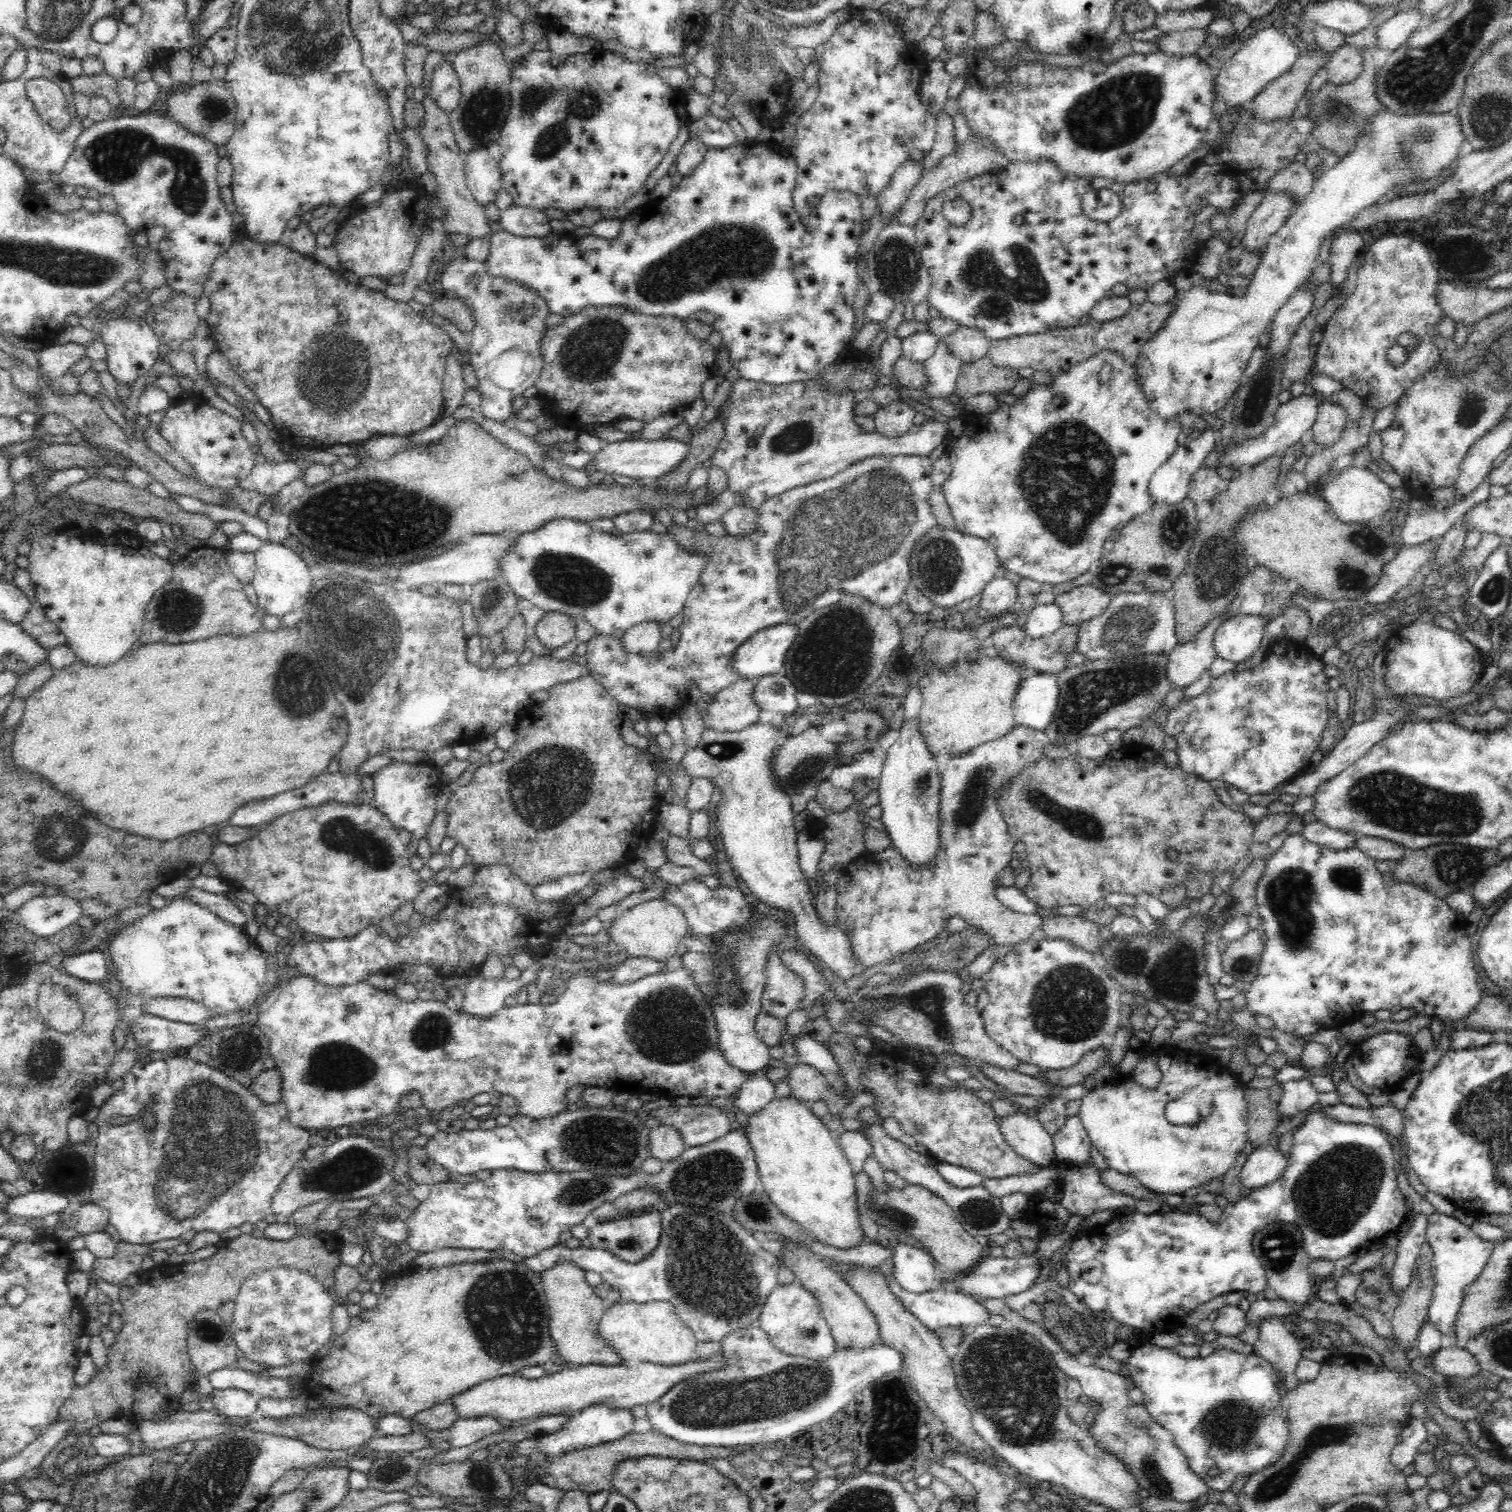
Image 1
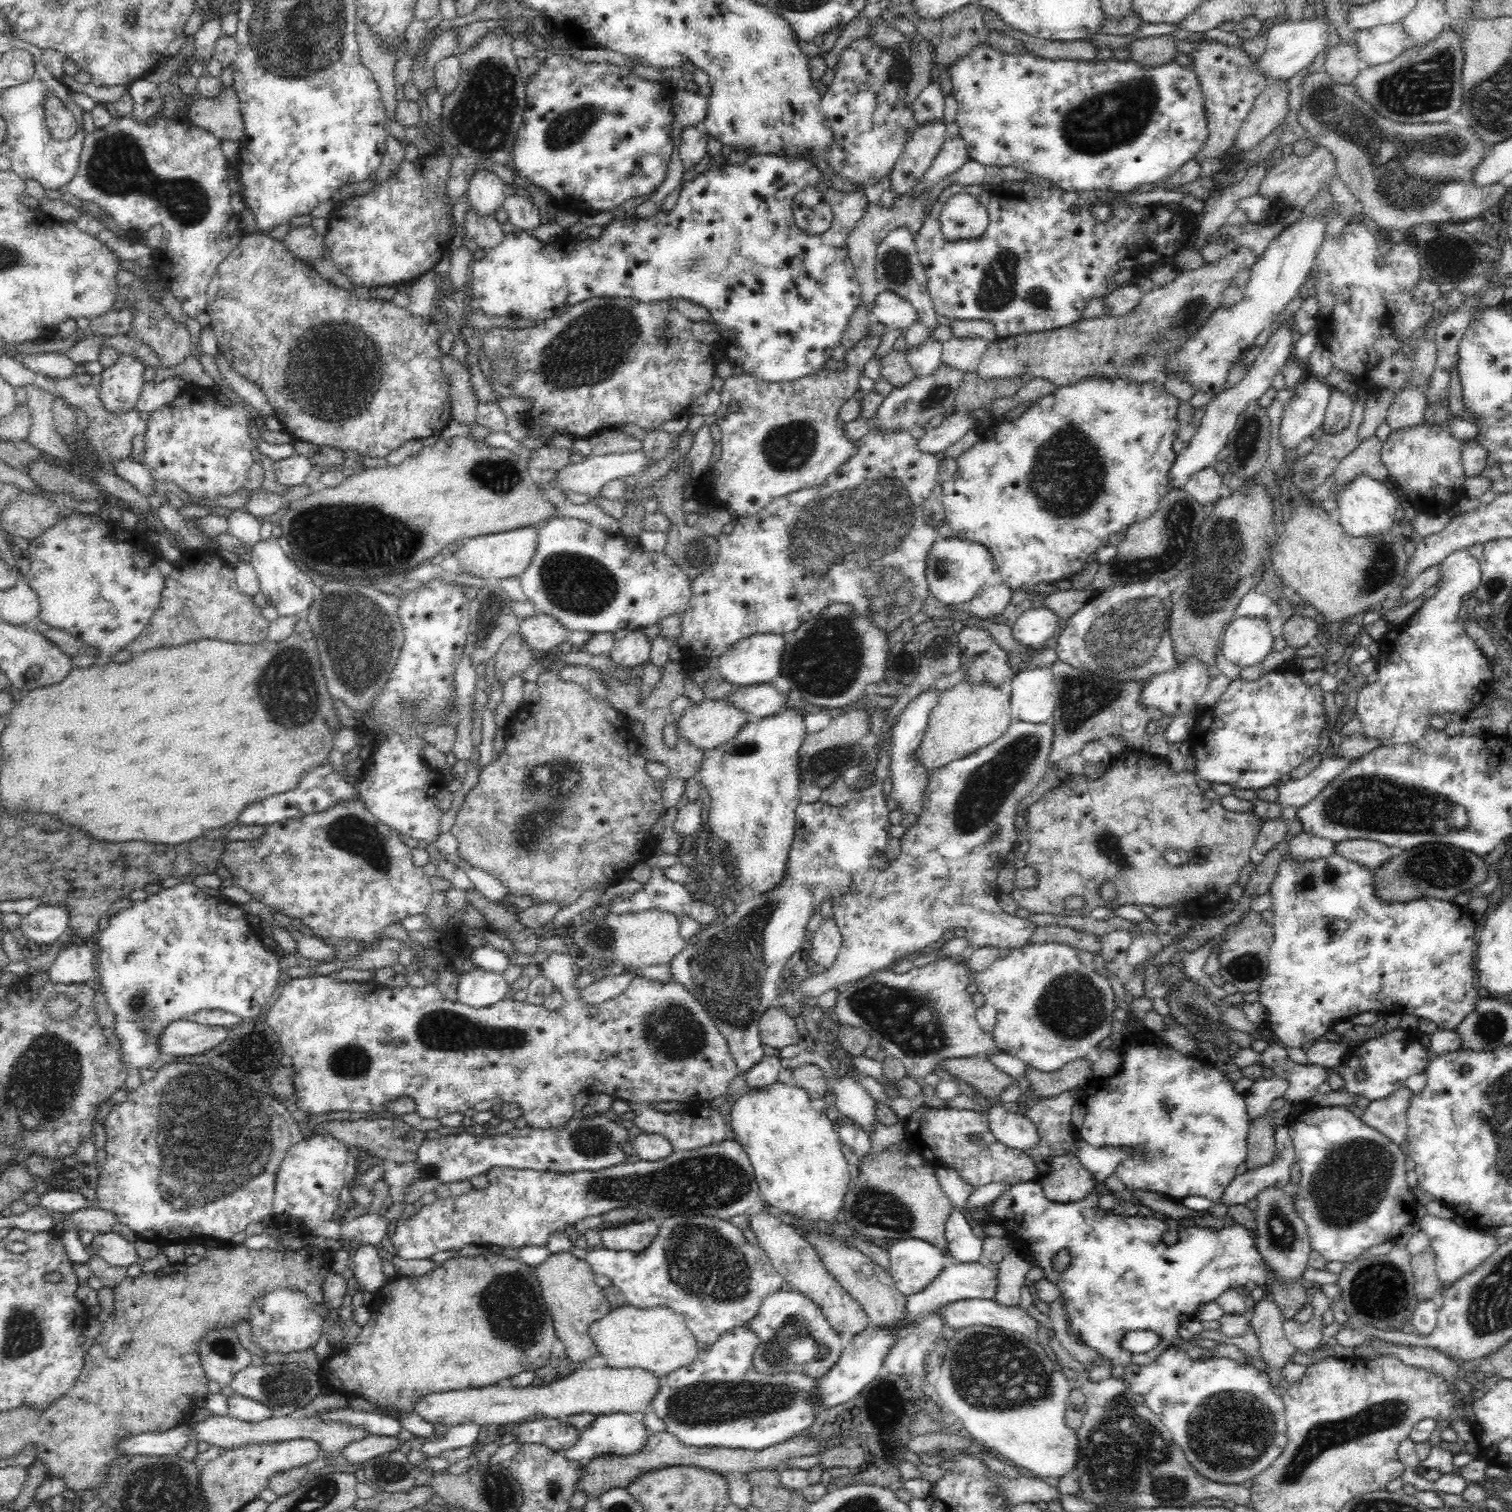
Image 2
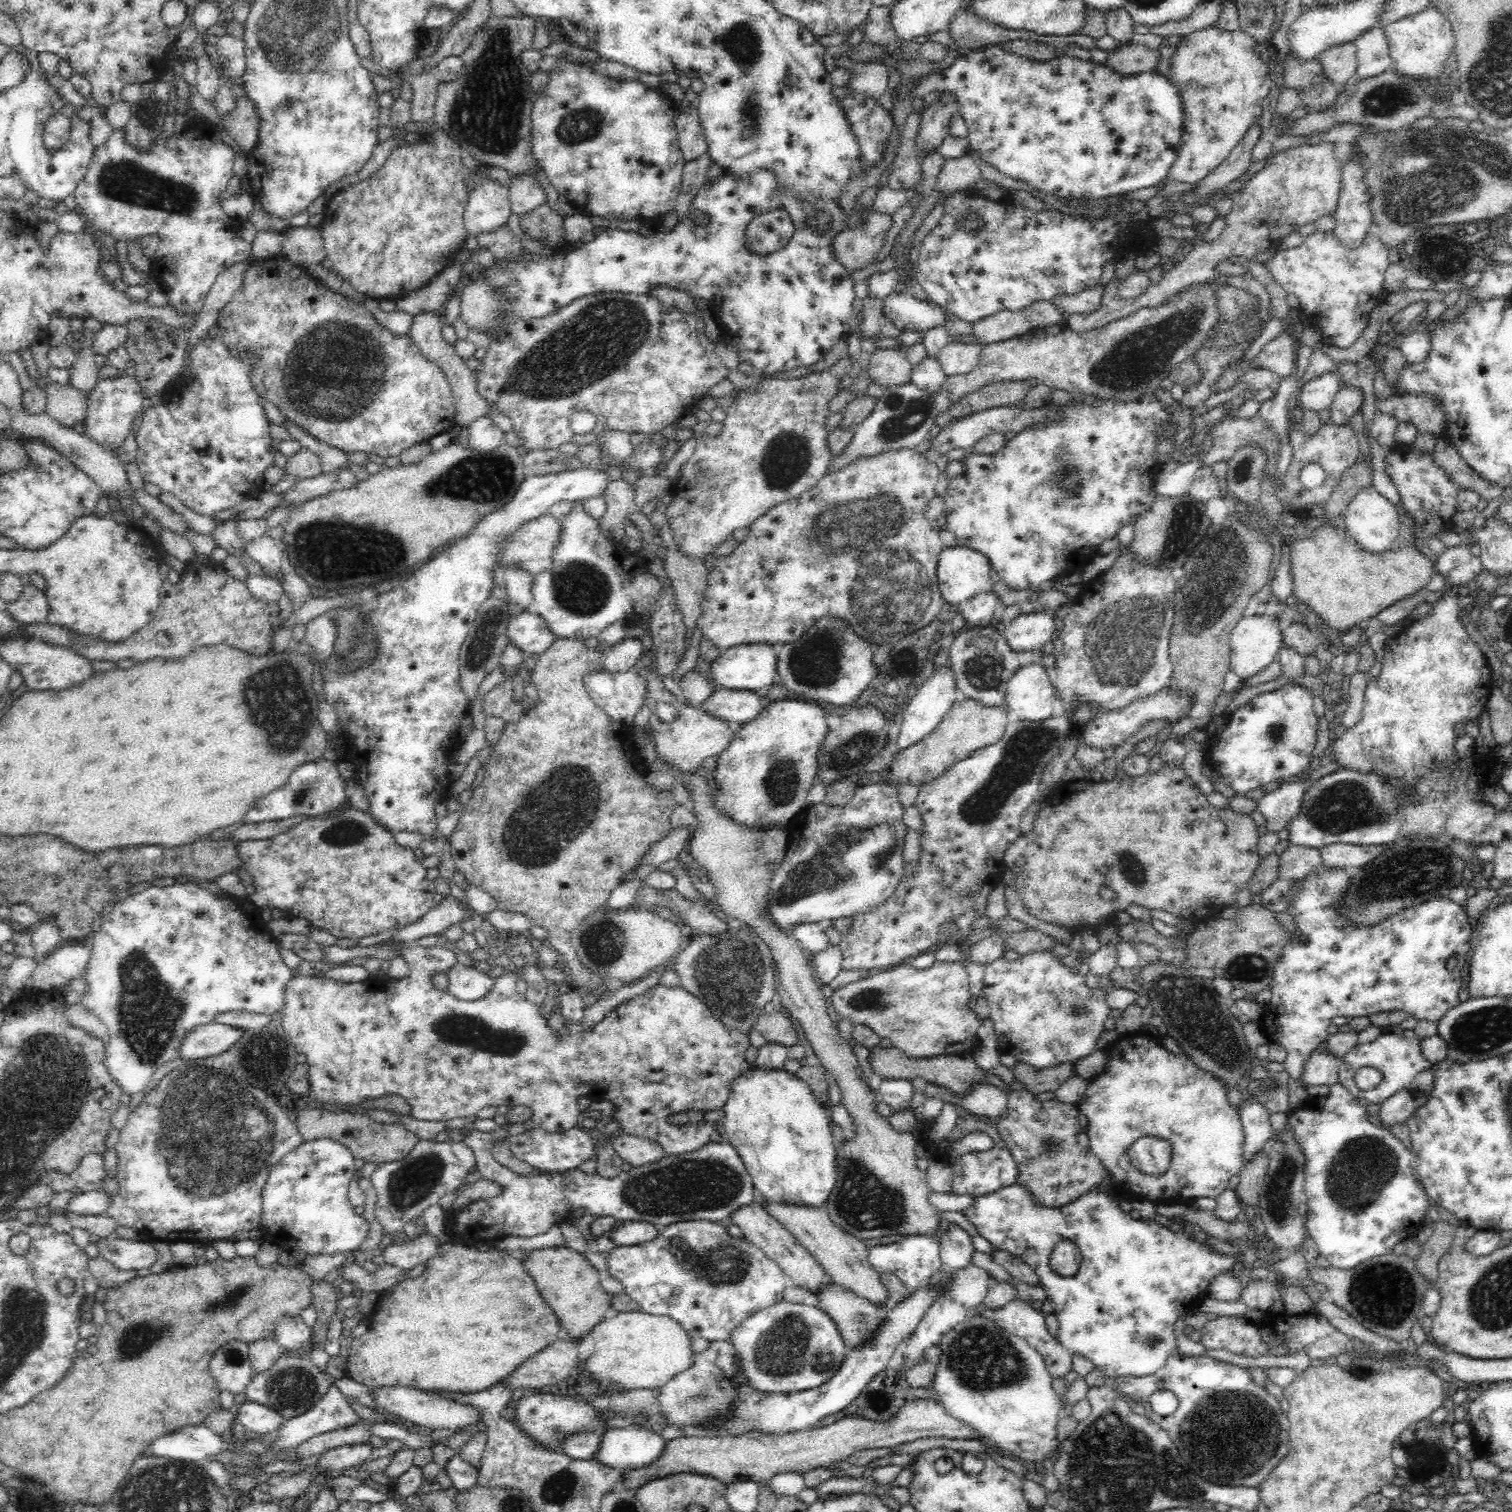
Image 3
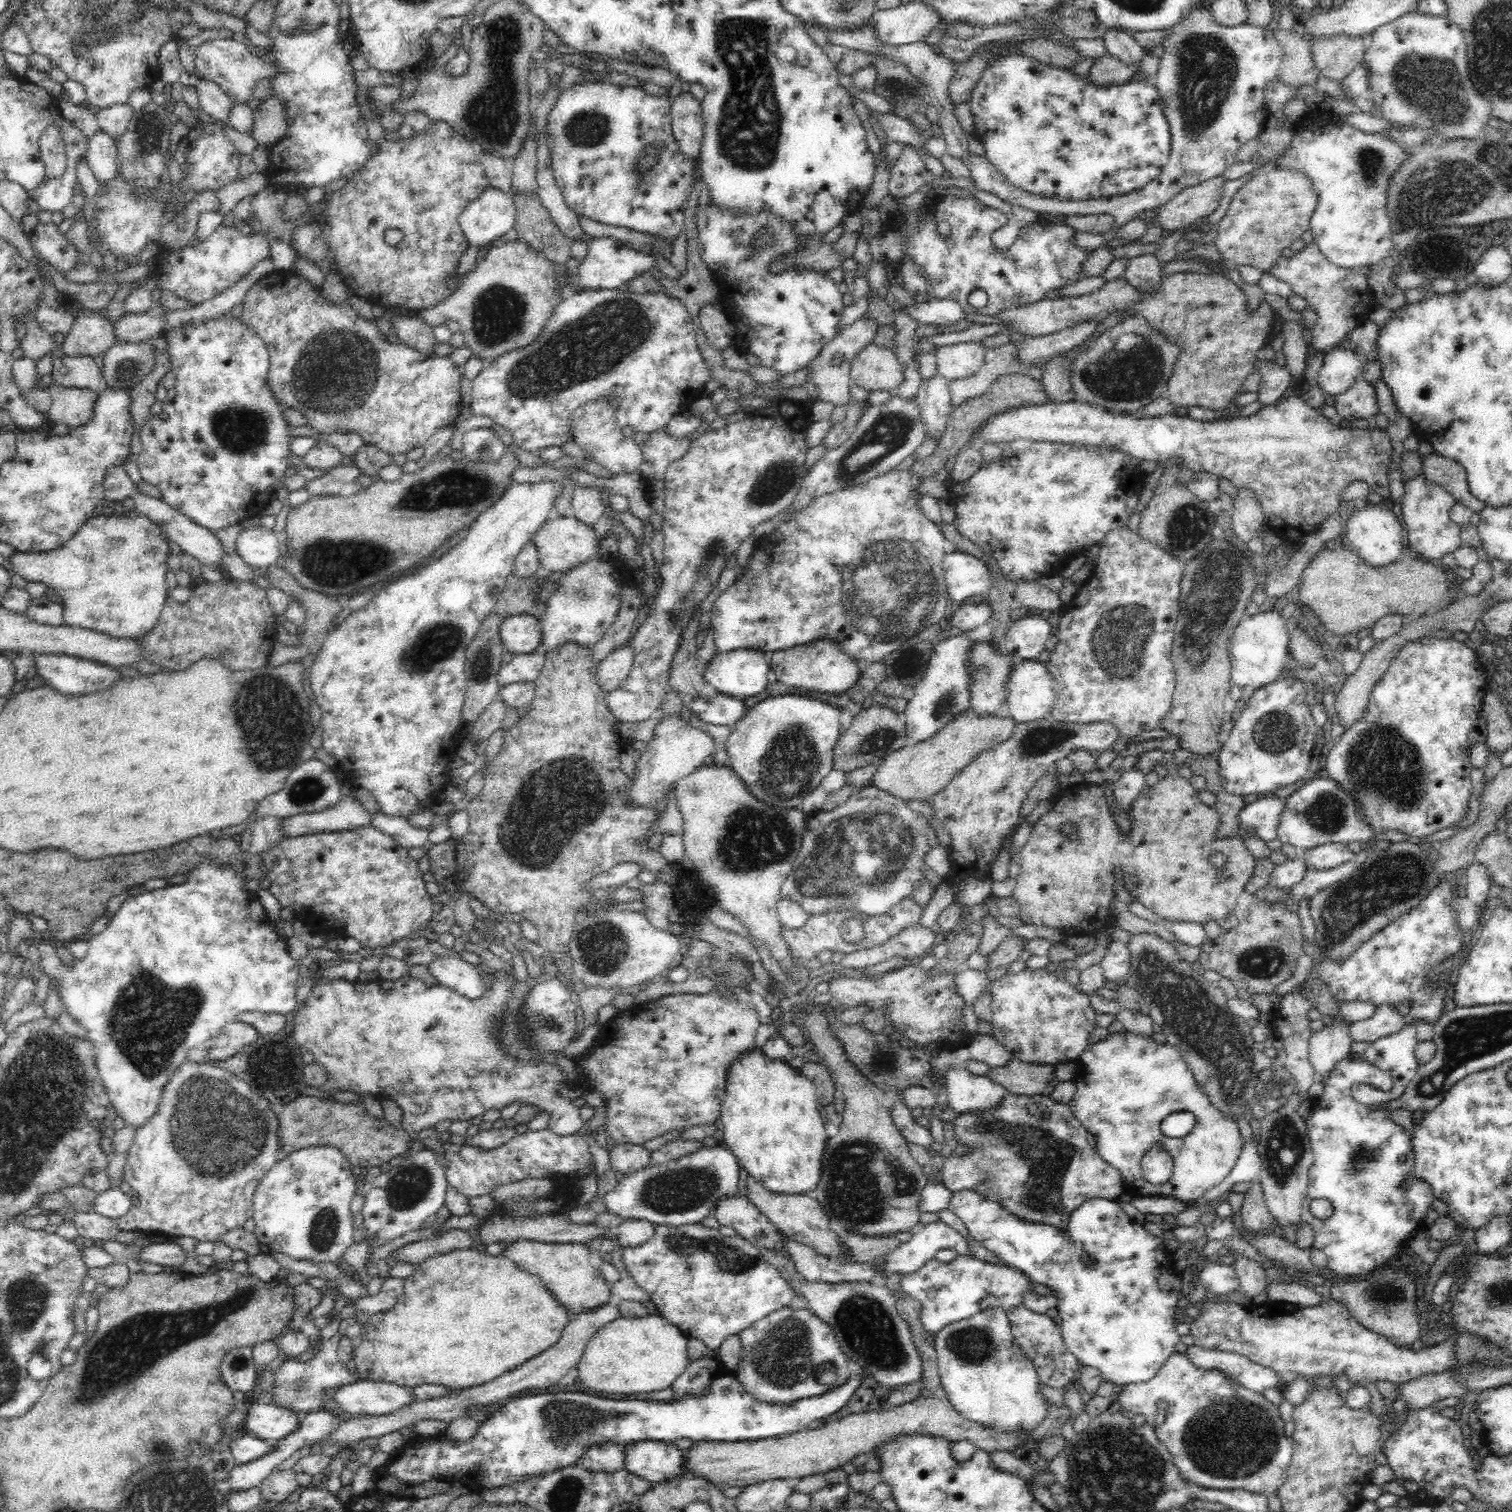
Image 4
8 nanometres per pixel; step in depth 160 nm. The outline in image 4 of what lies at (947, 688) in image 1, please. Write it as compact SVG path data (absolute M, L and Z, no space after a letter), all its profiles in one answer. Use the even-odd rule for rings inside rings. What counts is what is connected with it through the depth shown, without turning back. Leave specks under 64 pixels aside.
M973 709L959 714L949 725L928 740L907 744L904 748L886 755L876 765L870 786L878 788L905 803L926 801L942 794L954 777L962 772L972 761L994 745L1013 736L1015 721L1012 717L999 718L994 715L980 717Z

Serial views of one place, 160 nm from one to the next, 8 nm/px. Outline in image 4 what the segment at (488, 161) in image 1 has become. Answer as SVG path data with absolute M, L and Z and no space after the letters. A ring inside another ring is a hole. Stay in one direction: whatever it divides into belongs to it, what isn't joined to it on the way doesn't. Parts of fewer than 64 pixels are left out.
M489 186L463 209L459 223L469 245L480 247L515 228L515 218L512 195Z

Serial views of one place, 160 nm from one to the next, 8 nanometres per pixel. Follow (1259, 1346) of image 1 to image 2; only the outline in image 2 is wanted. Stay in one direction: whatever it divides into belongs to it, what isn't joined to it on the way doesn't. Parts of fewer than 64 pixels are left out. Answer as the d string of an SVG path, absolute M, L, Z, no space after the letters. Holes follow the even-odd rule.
M1267 1296L1254 1302L1249 1324L1260 1341L1260 1354L1266 1363L1279 1370L1288 1363L1290 1355L1297 1351L1284 1335L1285 1319L1280 1308Z

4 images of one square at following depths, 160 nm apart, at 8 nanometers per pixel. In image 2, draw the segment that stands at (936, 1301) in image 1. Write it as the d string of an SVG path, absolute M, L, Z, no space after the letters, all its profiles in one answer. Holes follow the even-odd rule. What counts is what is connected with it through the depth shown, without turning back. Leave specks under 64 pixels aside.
M972 1299L948 1304L936 1312L944 1319L946 1327L951 1329L973 1325L994 1326L1009 1333L1022 1334L1023 1337L1038 1344L1039 1322L1019 1305L1005 1306L997 1304L992 1299Z

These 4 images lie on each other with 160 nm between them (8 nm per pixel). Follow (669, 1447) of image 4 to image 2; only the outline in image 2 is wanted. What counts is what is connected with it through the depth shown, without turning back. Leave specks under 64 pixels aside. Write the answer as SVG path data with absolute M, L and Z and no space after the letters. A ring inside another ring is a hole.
M630 1414L598 1415L598 1420L594 1424L580 1431L578 1442L562 1453L566 1458L584 1464L606 1455L629 1457L645 1448L645 1444L649 1442L649 1436L650 1431L646 1429L646 1425L638 1422L636 1418L632 1418Z

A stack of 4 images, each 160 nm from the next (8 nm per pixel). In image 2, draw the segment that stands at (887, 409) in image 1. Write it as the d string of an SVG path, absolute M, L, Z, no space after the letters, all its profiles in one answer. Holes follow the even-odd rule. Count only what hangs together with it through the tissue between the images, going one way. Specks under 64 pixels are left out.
M872 429L868 434L865 434L862 436L862 438L859 438L856 443L854 443L854 454L850 455L851 458L847 459L846 462L844 462L833 474L830 474L829 477L826 477L826 480L822 482L822 484L818 486L811 486L810 488L805 488L802 490L797 490L793 493L787 494L786 496L777 498L776 500L773 500L768 506L765 506L760 512L754 514L754 516L736 518L735 528L729 535L722 533L716 537L716 541L719 543L719 553L717 559L693 580L691 584L691 600L689 601L688 608L686 608L682 614L681 623L683 631L681 634L681 642L683 644L684 653L680 663L684 669L692 669L693 671L697 668L708 665L713 667L714 676L719 678L719 676L715 675L714 666L716 666L716 660L721 654L724 654L731 645L741 641L743 638L748 638L749 636L755 634L778 634L783 636L785 633L794 632L794 630L796 630L796 628L798 628L802 622L806 622L806 620L810 620L812 617L817 616L822 611L822 608L826 608L826 606L830 606L830 604L850 604L858 616L866 616L866 618L868 618L868 620L870 620L874 626L878 626L878 628L882 629L884 632L892 632L892 630L896 630L896 628L898 628L898 626L900 626L904 620L910 620L910 618L912 618L914 614L918 614L918 612L926 612L926 614L930 614L930 616L934 618L937 616L939 619L945 619L945 608L948 607L941 604L939 600L930 592L929 584L926 578L927 574L925 571L928 553L930 552L930 549L933 548L934 543L937 540L935 527L930 527L926 521L924 521L926 517L923 513L924 501L930 496L930 493L934 490L934 487L937 484L940 484L940 482L937 480L940 472L940 464L936 458L936 455L922 452L918 446L917 440L914 439L910 433L904 433L904 431L898 431L897 433L896 431L880 431L880 429L877 431Z

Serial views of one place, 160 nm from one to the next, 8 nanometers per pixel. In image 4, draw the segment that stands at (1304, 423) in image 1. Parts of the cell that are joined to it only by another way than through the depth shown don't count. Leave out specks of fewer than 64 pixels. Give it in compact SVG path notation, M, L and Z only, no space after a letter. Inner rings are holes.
M1336 348L1324 354L1324 366L1320 368L1318 386L1325 395L1338 395L1348 390L1355 378L1362 376L1362 364L1359 353Z

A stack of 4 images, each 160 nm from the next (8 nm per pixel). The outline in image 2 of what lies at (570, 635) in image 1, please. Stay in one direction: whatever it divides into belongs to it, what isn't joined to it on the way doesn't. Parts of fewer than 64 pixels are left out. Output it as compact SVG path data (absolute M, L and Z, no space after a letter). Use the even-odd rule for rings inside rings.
M542 612L520 619L518 633L536 655L547 656L554 646L568 640L569 632L554 617Z

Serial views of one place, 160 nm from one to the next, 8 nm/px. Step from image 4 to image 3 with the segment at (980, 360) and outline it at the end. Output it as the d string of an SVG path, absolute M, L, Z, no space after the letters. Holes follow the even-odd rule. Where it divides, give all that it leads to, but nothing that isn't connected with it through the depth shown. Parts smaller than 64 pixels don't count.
M954 341L940 352L937 361L946 377L968 375L978 364L983 348L978 343L963 344Z

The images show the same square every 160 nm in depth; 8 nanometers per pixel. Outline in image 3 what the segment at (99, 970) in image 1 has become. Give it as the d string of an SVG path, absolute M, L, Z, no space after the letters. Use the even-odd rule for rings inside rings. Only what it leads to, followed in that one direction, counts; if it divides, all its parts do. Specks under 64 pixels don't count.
M60 944L37 963L23 990L39 992L66 984L72 978L83 977L89 961L90 948L83 945Z

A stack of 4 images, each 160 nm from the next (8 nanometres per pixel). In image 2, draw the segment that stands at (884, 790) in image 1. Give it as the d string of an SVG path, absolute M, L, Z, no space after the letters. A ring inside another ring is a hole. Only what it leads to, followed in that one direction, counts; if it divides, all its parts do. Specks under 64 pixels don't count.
M932 687L919 694L913 701L910 701L900 715L899 722L896 723L891 732L891 742L889 744L891 755L890 781L888 783L889 797L900 802L899 809L904 812L902 826L905 826L906 829L909 829L917 822L919 811L922 809L923 795L927 788L928 772L916 761L914 750L918 748L918 744L924 738L925 730L929 723L929 714L939 703L939 692L940 690Z

